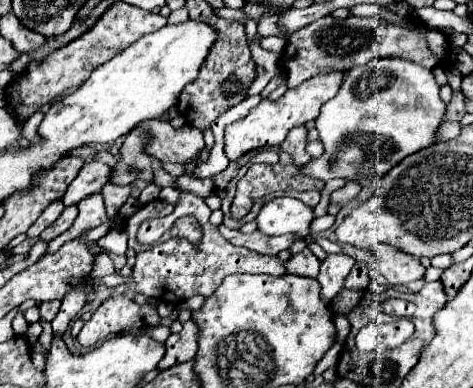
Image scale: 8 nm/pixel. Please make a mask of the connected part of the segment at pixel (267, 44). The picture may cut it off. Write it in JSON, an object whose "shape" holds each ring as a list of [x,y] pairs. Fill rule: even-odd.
{"shape":[[[264,37],[262,39],[262,47],[268,49],[268,51],[274,51],[274,53],[282,53],[284,49],[284,39],[282,37]]]}

